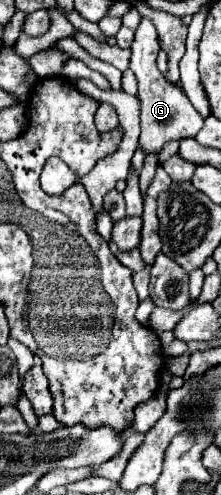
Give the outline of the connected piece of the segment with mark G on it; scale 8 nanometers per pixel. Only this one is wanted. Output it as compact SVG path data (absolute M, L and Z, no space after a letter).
M150 20L140 22L136 30L136 38L132 42L132 58L130 58L130 70L136 74L138 80L138 100L140 100L140 144L146 154L160 152L162 146L170 140L182 140L182 138L194 138L198 134L198 128L202 128L204 120L194 110L190 100L180 88L174 88L170 82L166 82L164 74L156 68L156 56L160 52L158 46L158 32Z

